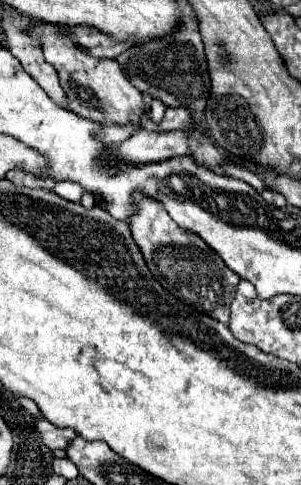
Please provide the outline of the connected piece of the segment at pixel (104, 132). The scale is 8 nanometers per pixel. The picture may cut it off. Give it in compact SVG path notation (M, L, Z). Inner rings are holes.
M101 125L101 131L97 137L101 137L103 143L121 143L129 139L135 133L135 127L131 125Z

